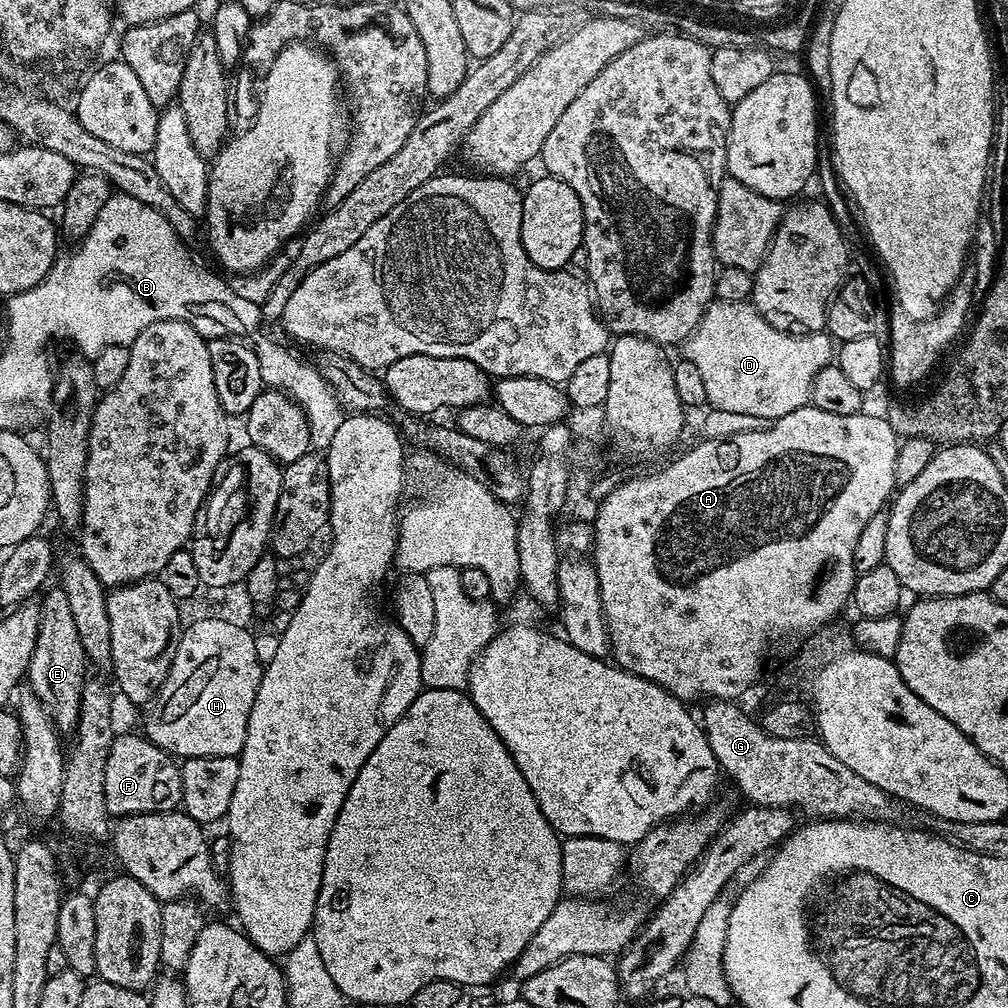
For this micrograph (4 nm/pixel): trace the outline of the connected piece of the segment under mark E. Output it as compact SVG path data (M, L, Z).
M53 586L40 604L38 638L34 654L30 658L26 684L32 687L29 688L31 695L48 712L57 733L75 733L80 717L80 699L86 683L84 668L86 669L84 647L78 638L78 626L74 626L74 614L70 614L70 602L63 588Z

